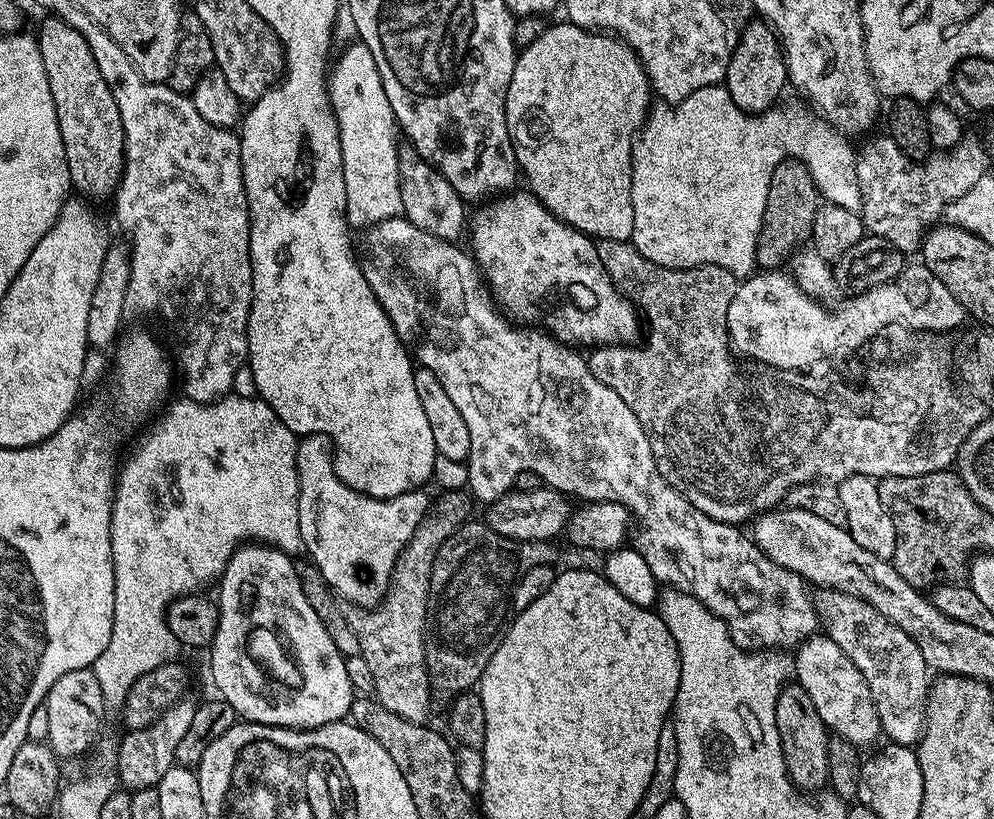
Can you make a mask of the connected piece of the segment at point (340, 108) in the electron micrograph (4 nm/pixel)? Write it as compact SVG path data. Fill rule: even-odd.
M352 42L345 48L348 49L337 60L335 57L331 61L330 71L326 77L328 81L328 97L332 103L334 116L338 122L338 134L340 135L340 145L342 146L342 170L346 178L346 210L344 211L344 217L346 217L353 229L360 228L359 230L367 230L373 224L399 216L404 211L404 207L402 206L402 190L400 189L400 148L398 147L398 143L396 144L396 136L398 140L396 131L398 125L394 118L394 110L390 110L390 98L386 98L386 90L382 86L382 74L378 74L378 65L374 62L374 54L370 54L370 46L359 42Z

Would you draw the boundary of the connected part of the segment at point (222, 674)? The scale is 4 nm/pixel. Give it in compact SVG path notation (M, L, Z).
M248 542L236 549L232 555L232 563L226 566L226 570L220 575L218 587L218 607L220 609L220 621L216 636L212 640L210 655L212 655L212 680L216 683L219 699L224 700L230 706L234 706L237 717L254 724L269 724L275 728L321 728L327 724L339 724L352 711L354 689L350 682L350 674L346 674L346 657L334 646L334 638L322 626L322 618L314 614L314 606L310 606L306 594L302 594L302 582L298 582L296 573L297 561L287 556L282 550L273 548L271 544L263 542Z

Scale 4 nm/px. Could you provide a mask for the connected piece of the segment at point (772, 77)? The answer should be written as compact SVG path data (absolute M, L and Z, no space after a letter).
M753 19L742 30L728 68L722 73L722 83L735 104L749 114L769 111L775 105L772 103L779 98L780 91L786 88L788 71L784 65L780 42L763 19Z

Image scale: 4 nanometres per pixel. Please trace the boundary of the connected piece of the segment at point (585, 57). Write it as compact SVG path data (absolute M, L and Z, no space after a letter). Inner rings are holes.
M563 22L545 27L542 38L530 42L530 46L519 49L514 74L510 74L510 86L506 90L506 126L510 130L510 138L514 146L514 154L519 171L528 179L527 191L538 197L554 213L557 218L571 228L577 228L593 240L631 241L634 234L634 202L632 201L632 146L650 111L648 99L653 99L654 93L649 85L648 76L636 52L627 42L615 34L605 34L600 30L579 28L577 24Z

